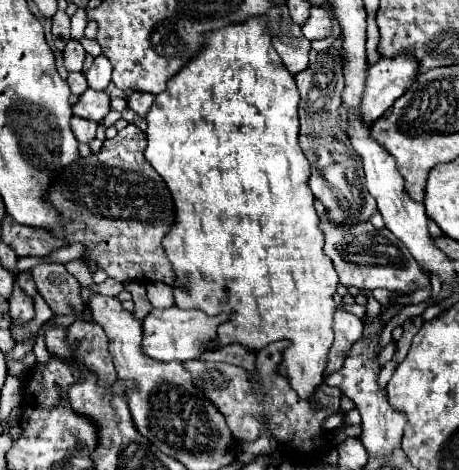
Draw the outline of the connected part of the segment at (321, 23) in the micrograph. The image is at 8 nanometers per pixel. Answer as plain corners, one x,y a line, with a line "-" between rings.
312,6
310,10
310,18
304,22
302,26
302,34
308,40
322,40
332,36
332,26
330,26
330,18
328,14
320,8
320,6

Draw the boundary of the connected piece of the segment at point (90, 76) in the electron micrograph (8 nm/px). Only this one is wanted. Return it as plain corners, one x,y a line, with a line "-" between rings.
106,56
94,58
94,64
86,70
86,80
92,90
106,90
112,76
112,64

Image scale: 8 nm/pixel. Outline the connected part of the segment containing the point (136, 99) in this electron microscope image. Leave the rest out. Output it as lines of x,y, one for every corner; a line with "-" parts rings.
132,92
128,96
128,108
134,110
138,116
144,116
150,108
150,104
154,102
152,94
144,94
144,92

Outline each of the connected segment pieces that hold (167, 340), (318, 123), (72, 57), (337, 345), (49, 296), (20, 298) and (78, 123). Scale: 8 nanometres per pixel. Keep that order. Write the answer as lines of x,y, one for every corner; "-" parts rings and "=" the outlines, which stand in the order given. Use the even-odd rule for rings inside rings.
178,306
166,308
166,310
152,310
144,320
142,320
142,328
144,328
144,340
142,340
142,348
144,354
148,354
150,358
162,360
162,362
170,362
170,360
194,360
200,358
204,352
210,352
214,348
218,348
218,326
222,322
226,322
226,314
218,314
218,316
208,316
202,310
182,310
=
342,36
322,52
318,52
316,64
310,64
304,72
296,74
296,86
300,90
300,148
304,150
312,176
308,186
312,194
326,206
326,212
334,224
358,224
368,222
376,212
376,200
366,190
366,178
362,160
352,158
354,148
346,134
338,128
338,106
344,90
344,58
=
70,40
62,54
64,54
64,66
68,72
80,72
82,70
86,50
82,48
82,44
78,40
=
336,308
334,312
334,344
328,352
328,364
324,370
324,380
342,368
342,362
346,354
350,352
350,346
362,338
364,332
364,320
356,318
354,314
346,312
344,308
=
40,264
32,268
32,278
38,292
48,302
54,314
80,314
84,302
80,300
80,284
68,274
62,264
=
14,286
12,298
10,298
10,316
16,326
26,326
34,318
34,302
18,286
=
72,116
70,126
72,126
72,132
74,132
74,136
76,136
78,142
90,142
90,140
96,138
96,126
98,126
96,122

